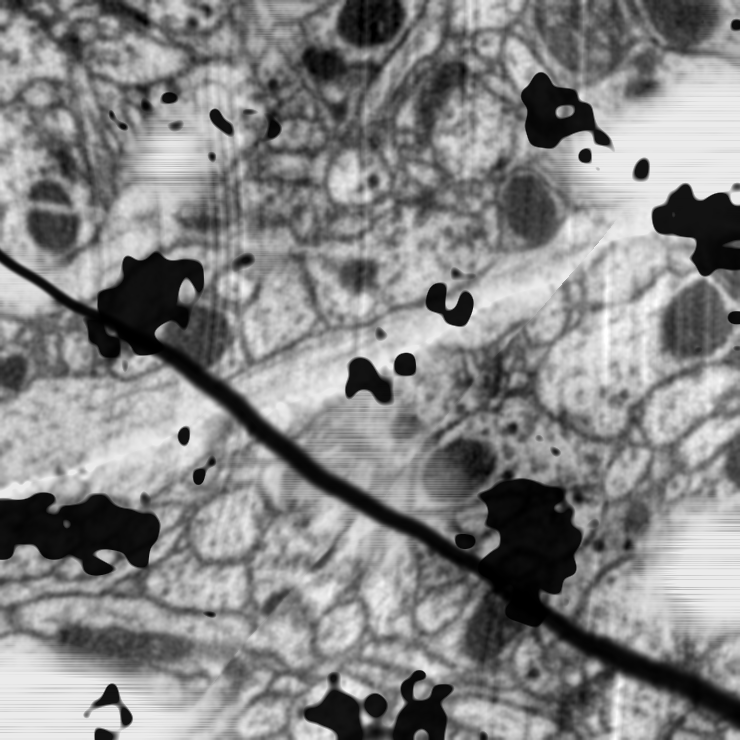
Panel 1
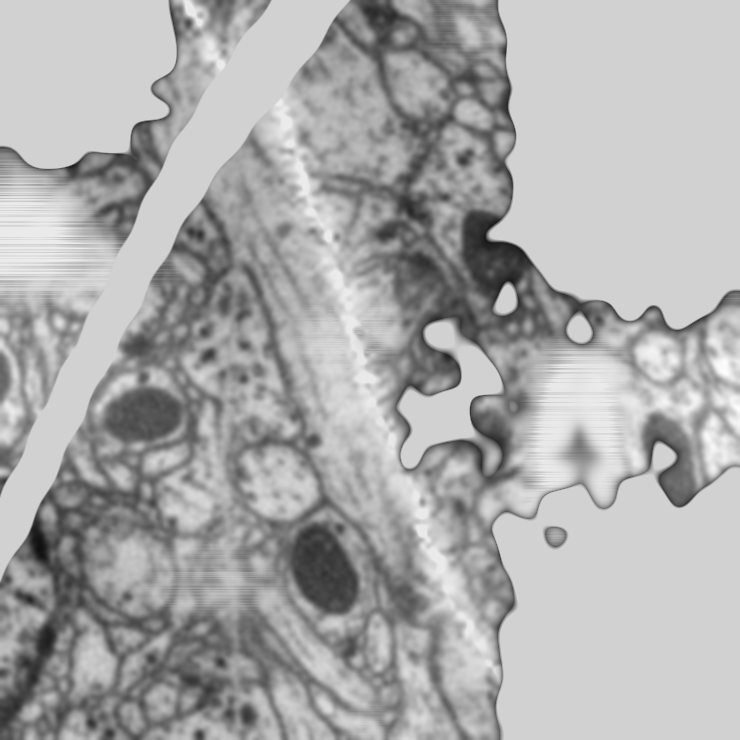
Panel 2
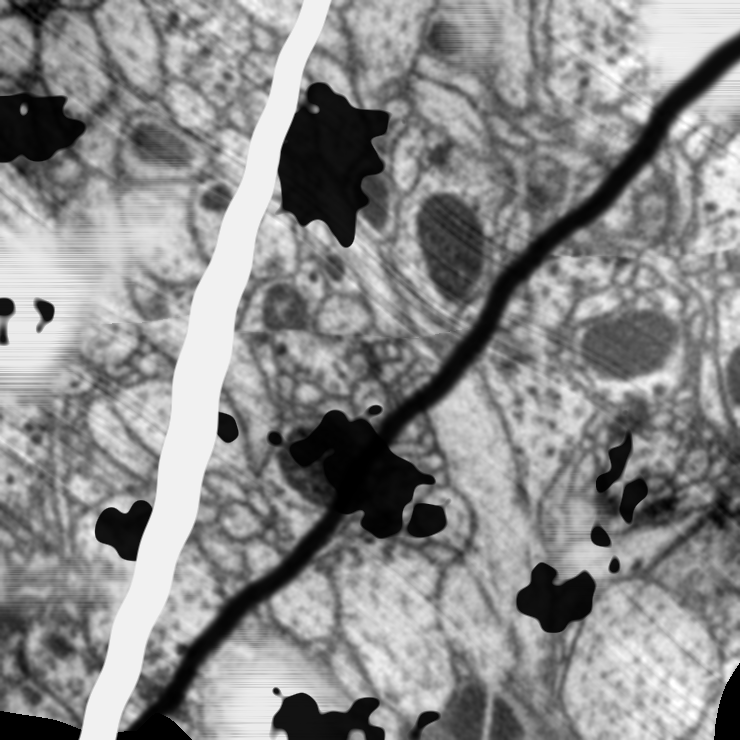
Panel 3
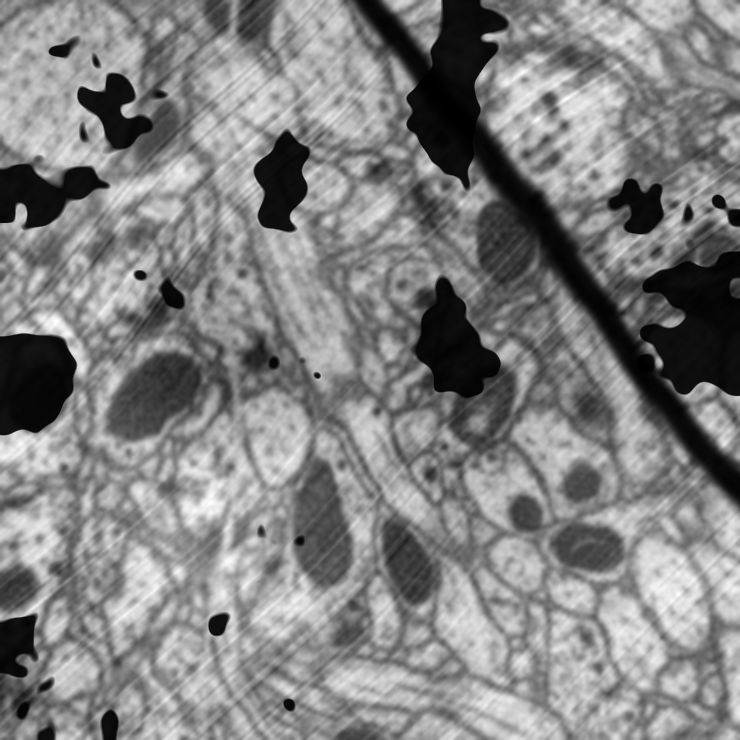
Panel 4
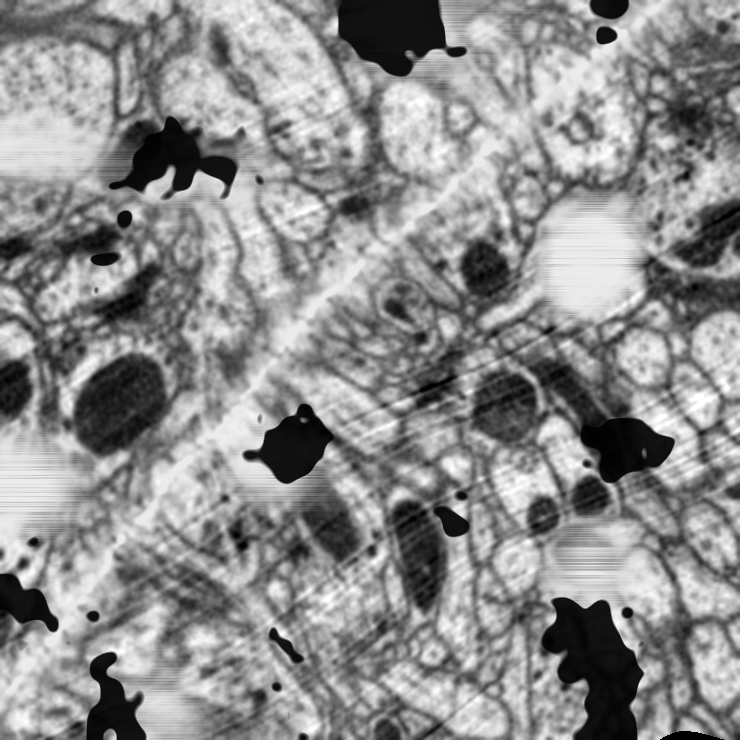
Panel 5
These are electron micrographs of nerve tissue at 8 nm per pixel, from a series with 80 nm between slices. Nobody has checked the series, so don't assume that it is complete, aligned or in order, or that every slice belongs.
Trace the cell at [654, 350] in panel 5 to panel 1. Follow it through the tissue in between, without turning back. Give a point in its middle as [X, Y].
[342, 627]

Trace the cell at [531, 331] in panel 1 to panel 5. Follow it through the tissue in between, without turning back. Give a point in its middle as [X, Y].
[297, 214]

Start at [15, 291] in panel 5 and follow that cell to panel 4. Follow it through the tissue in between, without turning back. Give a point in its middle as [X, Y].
[52, 322]

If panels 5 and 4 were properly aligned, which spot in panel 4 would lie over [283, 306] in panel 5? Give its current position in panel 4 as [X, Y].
[296, 277]

